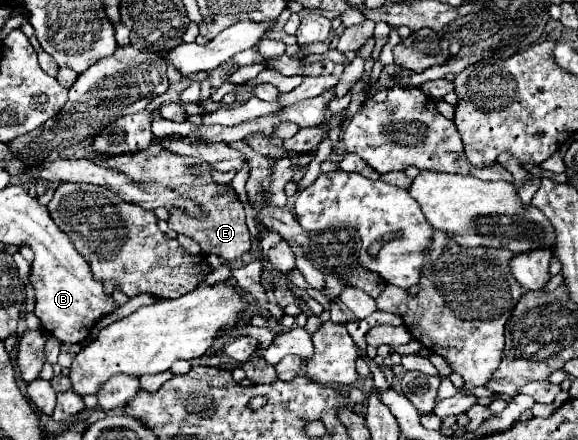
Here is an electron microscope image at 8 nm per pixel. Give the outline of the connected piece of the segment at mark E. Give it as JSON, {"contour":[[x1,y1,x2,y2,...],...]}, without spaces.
{"contour":[[150,147,142,153,128,153,118,157,106,157,98,159,102,167,114,167,116,171,128,175,134,183,164,183,166,187,174,189,176,195,188,195,188,199,196,199,200,207,204,207,204,219,192,219,190,215,184,215,182,211,176,211,174,207,168,207,168,227,176,233,182,233,190,239,194,239,204,255,218,255,226,261,238,259,244,253,250,251,250,231,246,227,246,213,242,203,236,199,234,189,230,183,216,183,212,179,212,165,204,163,196,157,182,157,172,151,166,151,162,147]]}

